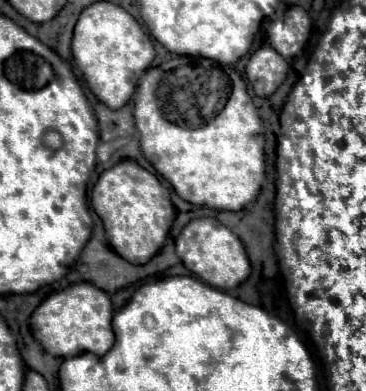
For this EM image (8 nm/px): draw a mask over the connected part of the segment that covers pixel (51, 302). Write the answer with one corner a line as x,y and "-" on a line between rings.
79,282
45,298
31,314
31,328
35,340
53,356
77,356
81,352
93,352
101,356
115,342
111,318
113,304
109,296
89,282

